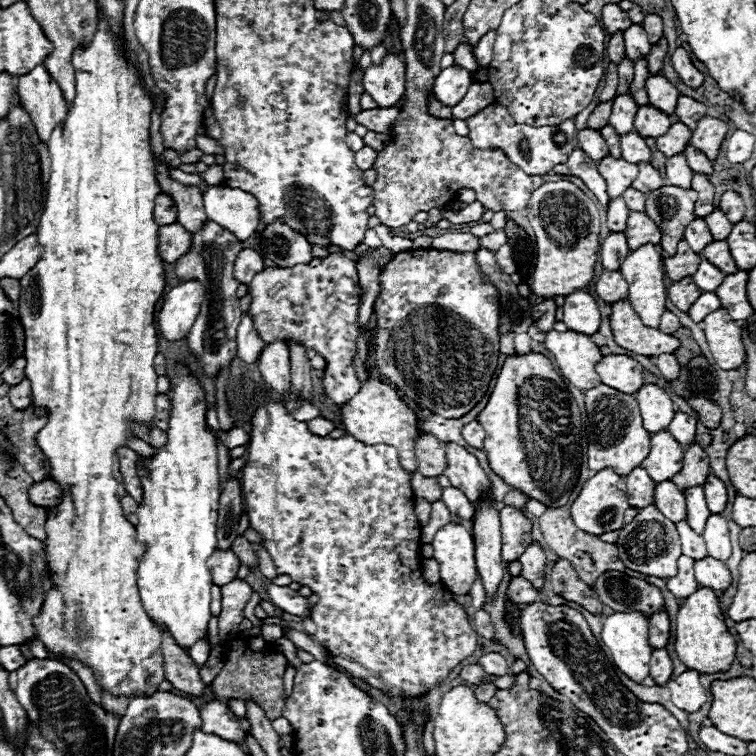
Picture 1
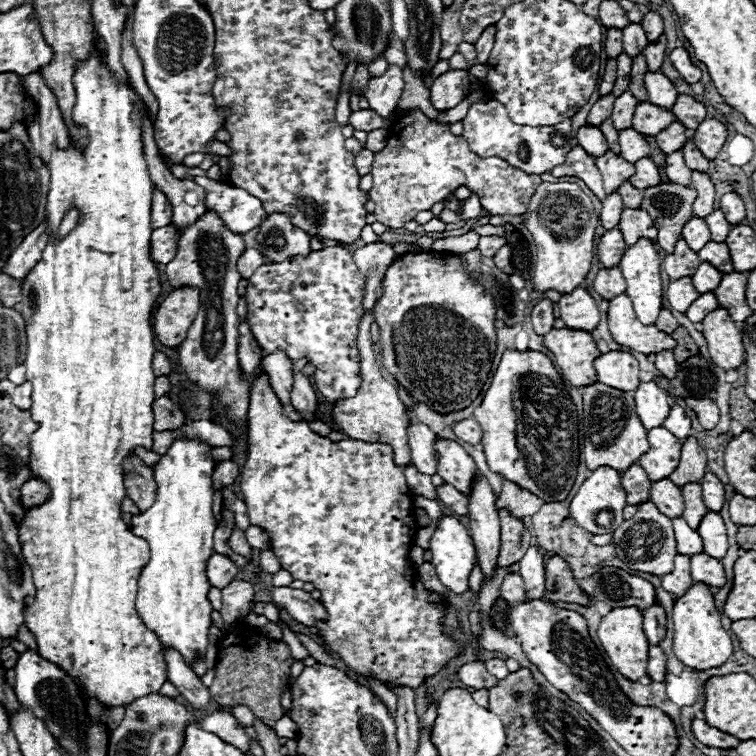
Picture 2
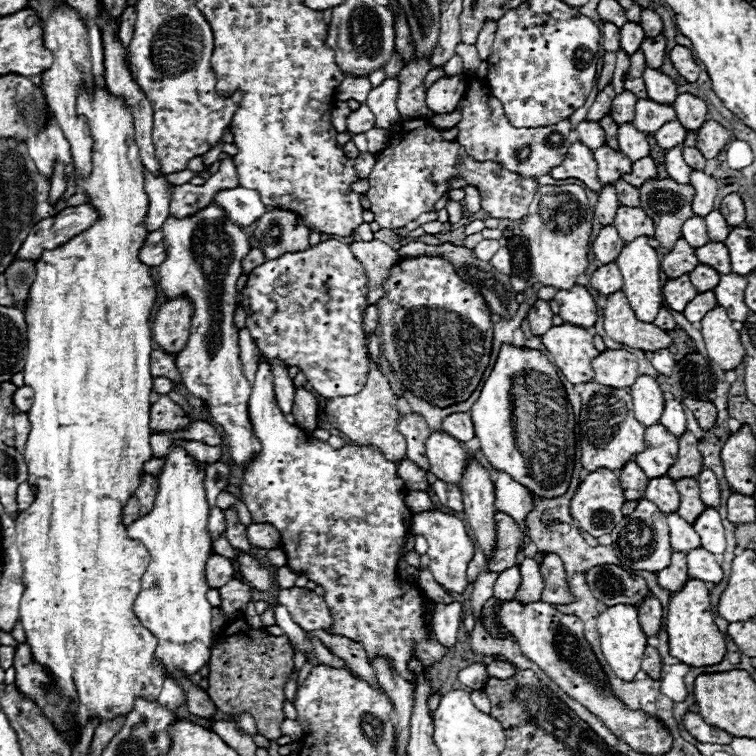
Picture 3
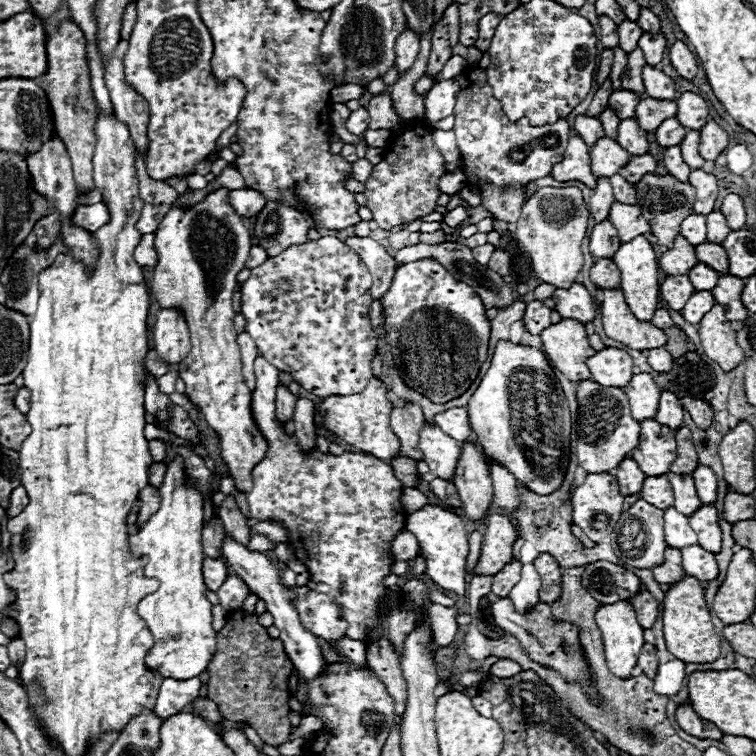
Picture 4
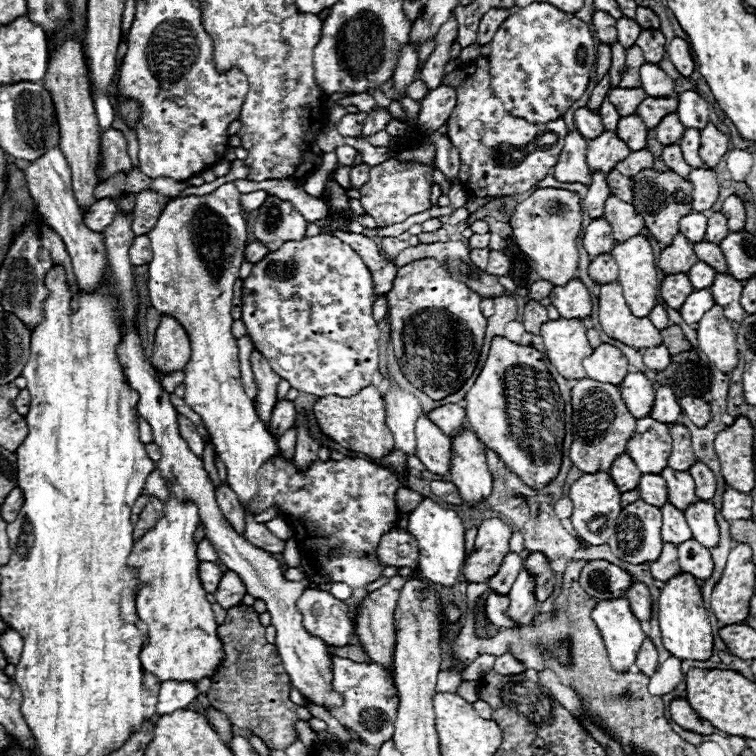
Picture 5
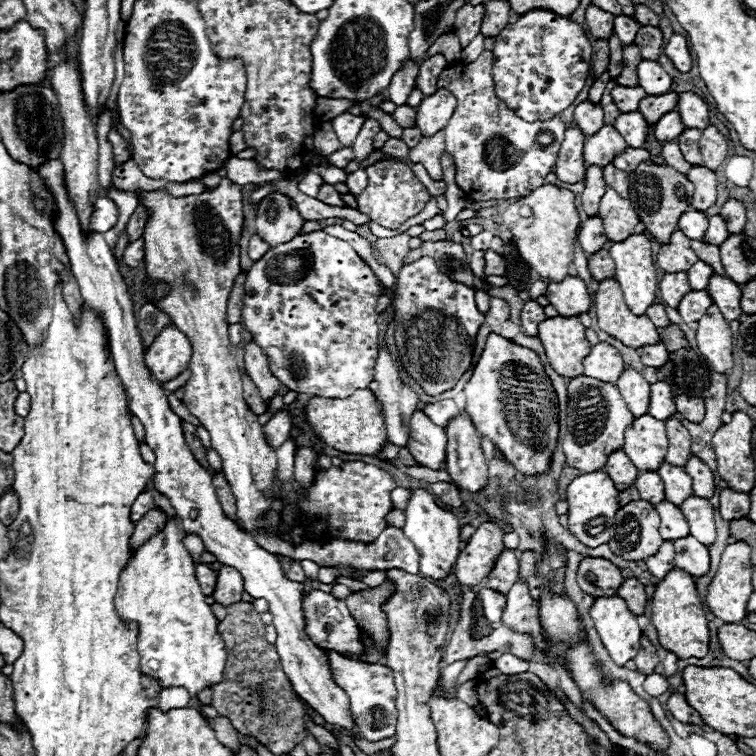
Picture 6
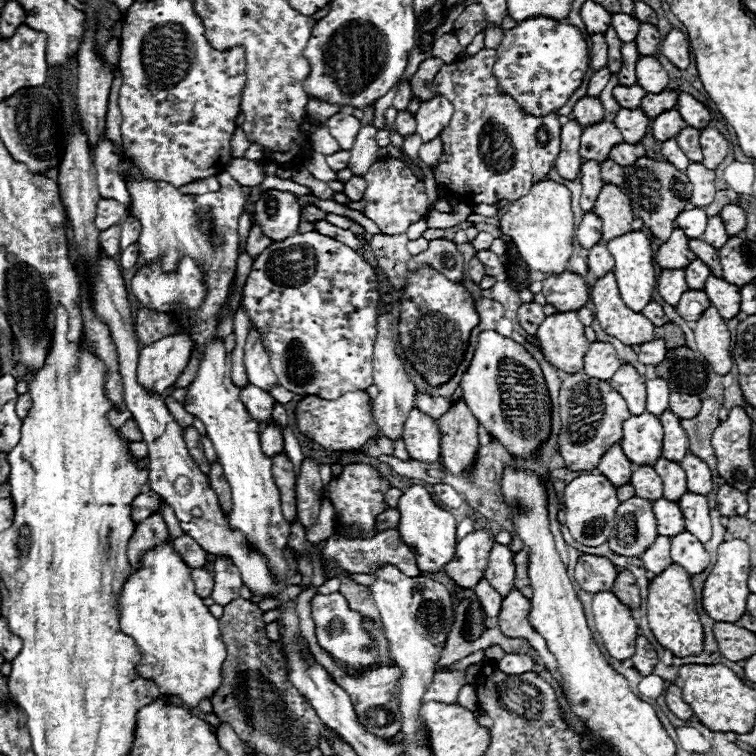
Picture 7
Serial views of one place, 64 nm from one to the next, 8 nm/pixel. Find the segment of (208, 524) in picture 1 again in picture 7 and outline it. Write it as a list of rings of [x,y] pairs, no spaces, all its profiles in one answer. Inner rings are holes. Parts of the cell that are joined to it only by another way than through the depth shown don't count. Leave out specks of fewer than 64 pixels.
[[[170,542],[156,546],[154,550],[146,552],[144,568],[132,570],[128,582],[124,584],[120,596],[120,628],[124,634],[132,636],[138,644],[142,654],[138,672],[146,680],[154,680],[160,692],[170,692],[182,698],[182,702],[194,710],[202,698],[212,698],[216,688],[222,684],[222,662],[226,660],[226,646],[220,638],[218,620],[210,614],[208,606],[204,606],[202,598],[194,592],[194,582],[190,578],[190,568],[182,562],[182,558],[172,550]]]

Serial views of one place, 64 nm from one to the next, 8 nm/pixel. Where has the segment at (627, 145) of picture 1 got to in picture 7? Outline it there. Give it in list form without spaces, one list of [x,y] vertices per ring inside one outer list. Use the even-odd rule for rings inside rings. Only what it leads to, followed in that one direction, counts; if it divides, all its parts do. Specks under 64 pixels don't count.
[[[620,108],[614,118],[614,124],[616,124],[616,128],[620,128],[626,144],[636,144],[644,138],[644,134],[650,126],[650,118],[640,108],[636,108],[636,110]]]

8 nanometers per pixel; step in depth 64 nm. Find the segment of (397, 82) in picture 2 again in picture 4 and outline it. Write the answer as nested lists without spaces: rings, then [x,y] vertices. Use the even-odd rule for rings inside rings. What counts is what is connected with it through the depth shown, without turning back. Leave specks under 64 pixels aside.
[[[388,94],[382,96],[372,96],[370,106],[370,122],[368,122],[368,130],[390,130],[394,124],[400,122],[394,106],[392,106],[392,98]]]

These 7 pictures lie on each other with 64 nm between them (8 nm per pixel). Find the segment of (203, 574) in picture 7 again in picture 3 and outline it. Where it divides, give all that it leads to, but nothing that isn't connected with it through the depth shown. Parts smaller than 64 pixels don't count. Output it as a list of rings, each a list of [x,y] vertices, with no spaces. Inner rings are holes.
[[[212,554],[206,564],[206,580],[210,588],[222,588],[234,576],[234,566],[228,558]]]

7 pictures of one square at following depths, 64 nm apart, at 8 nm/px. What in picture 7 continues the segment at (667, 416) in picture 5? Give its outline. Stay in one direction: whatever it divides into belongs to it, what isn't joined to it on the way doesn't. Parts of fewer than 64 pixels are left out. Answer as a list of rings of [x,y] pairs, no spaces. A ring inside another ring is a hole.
[[[664,378],[646,380],[646,412],[660,416],[664,410],[668,410],[668,396],[670,388]]]

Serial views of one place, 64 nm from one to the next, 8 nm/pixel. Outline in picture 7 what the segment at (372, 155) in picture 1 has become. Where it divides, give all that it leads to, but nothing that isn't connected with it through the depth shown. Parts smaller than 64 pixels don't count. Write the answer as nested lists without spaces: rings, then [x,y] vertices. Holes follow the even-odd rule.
[[[352,176],[346,184],[344,184],[344,194],[348,196],[350,202],[360,202],[364,198],[364,190],[366,190],[366,182],[360,176]]]

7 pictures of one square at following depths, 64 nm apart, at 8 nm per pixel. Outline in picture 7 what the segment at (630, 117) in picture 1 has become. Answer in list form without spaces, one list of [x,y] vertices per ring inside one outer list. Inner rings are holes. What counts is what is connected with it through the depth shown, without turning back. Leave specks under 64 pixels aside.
[[[632,84],[632,86],[616,86],[614,88],[614,98],[622,108],[638,108],[640,100],[646,96],[644,88],[640,88],[640,84]]]

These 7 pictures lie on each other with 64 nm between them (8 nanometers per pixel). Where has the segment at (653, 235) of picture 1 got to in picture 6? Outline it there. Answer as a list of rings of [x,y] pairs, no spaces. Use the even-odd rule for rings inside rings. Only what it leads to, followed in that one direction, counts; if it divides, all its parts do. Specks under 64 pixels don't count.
[[[608,188],[602,196],[598,216],[604,220],[604,236],[608,236],[610,242],[620,242],[628,238],[630,234],[634,234],[634,228],[640,222],[630,200],[622,198],[612,188]]]

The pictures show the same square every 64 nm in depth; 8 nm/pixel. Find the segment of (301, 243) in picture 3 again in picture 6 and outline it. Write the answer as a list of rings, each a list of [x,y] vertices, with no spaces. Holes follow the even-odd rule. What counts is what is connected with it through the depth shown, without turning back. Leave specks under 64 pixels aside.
[[[272,192],[258,204],[256,232],[270,246],[292,240],[300,234],[304,218],[298,214],[296,202],[284,194]]]

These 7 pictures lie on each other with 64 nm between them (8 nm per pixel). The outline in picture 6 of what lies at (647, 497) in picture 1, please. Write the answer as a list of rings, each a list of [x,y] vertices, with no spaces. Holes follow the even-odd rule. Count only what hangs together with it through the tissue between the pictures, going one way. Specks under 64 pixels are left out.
[[[624,450],[612,452],[608,456],[608,462],[604,464],[602,470],[608,472],[608,476],[612,476],[612,482],[616,484],[618,490],[626,490],[628,486],[632,486],[634,480],[636,480],[636,476],[638,476],[638,468],[624,454]]]

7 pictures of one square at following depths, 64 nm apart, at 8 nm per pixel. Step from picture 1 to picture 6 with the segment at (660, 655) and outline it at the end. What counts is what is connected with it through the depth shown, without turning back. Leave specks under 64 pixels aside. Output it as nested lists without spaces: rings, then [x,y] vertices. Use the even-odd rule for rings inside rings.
[[[646,636],[640,638],[640,648],[638,648],[638,654],[634,656],[634,662],[636,662],[636,670],[646,674],[646,676],[652,674],[656,664],[660,662],[658,654],[656,654],[656,648],[650,644],[650,640]]]

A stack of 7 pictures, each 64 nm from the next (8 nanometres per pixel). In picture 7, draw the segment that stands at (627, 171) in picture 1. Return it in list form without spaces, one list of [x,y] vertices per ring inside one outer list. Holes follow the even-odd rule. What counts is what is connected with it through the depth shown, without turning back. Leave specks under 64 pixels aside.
[[[600,120],[588,128],[582,130],[582,138],[580,138],[580,156],[584,160],[596,160],[602,162],[608,158],[608,152],[612,150],[612,146],[622,144],[622,134],[620,130],[614,126],[614,122],[608,120]]]

